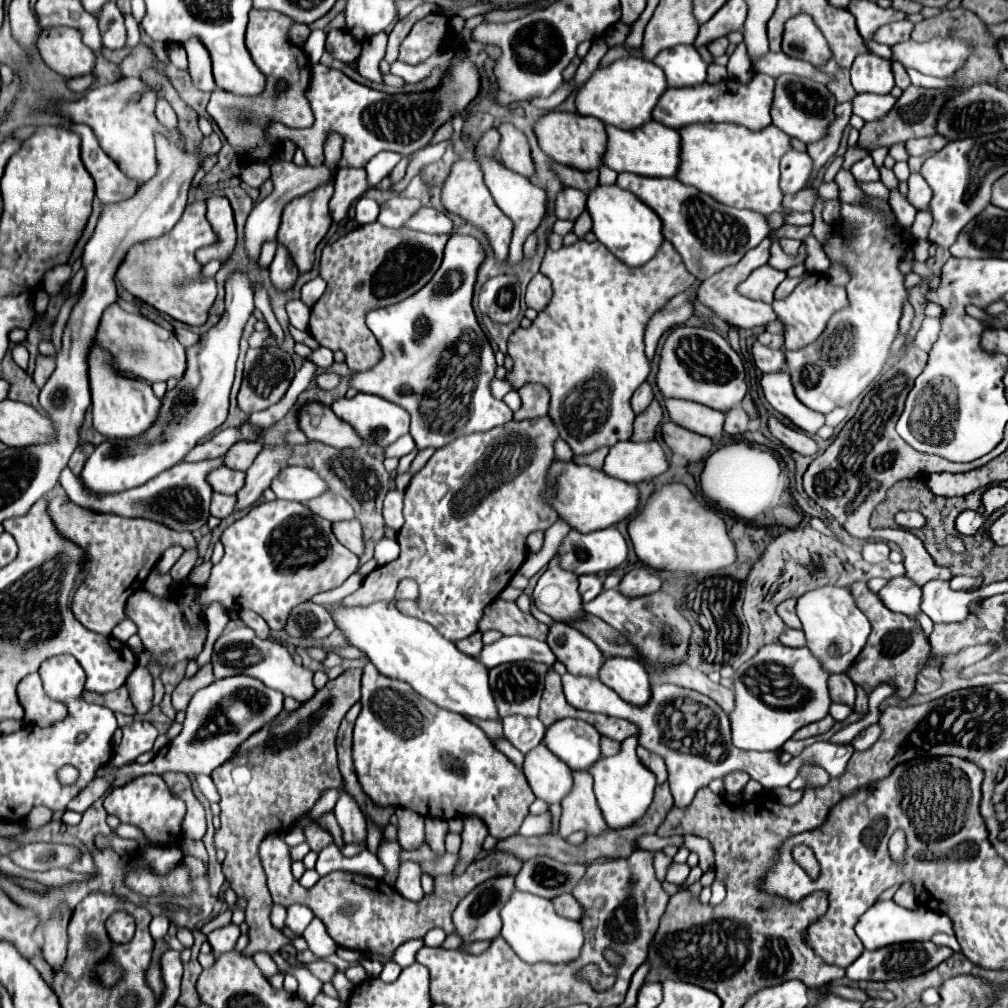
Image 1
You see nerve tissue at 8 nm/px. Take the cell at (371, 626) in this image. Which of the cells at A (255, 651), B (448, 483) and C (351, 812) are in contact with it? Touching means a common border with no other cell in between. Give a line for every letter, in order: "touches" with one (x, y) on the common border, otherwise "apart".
A: apart
B: touches (404, 613)
C: apart

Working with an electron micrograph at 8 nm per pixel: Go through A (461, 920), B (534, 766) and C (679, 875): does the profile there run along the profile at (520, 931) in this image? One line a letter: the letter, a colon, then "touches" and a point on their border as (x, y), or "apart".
A: touches (501, 909)
B: apart
C: apart

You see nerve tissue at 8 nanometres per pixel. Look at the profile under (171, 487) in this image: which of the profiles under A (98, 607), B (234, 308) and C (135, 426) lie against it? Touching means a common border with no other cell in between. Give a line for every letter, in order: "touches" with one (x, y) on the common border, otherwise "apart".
A: touches (127, 516)
B: touches (125, 490)
C: apart

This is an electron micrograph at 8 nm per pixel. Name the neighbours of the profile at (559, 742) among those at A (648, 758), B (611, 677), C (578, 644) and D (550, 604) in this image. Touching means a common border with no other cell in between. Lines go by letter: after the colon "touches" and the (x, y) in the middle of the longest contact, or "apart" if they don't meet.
A: apart
B: apart
C: apart
D: apart

